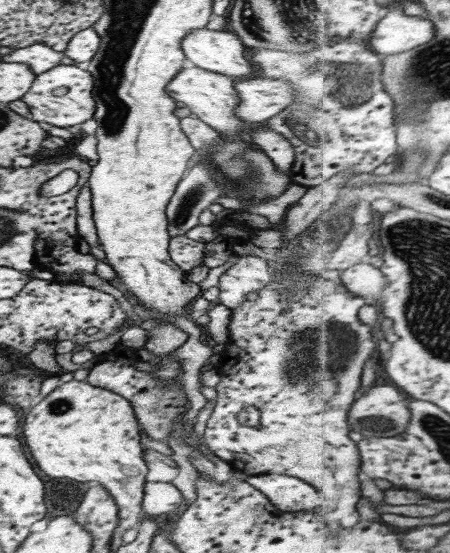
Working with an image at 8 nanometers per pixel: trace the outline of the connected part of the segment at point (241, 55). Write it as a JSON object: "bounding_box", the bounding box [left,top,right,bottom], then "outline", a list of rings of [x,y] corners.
{"bounding_box":[180,27,254,78],"outline":[[[206,27],[192,29],[190,33],[186,33],[186,38],[180,41],[180,48],[188,65],[232,78],[253,77],[254,69],[248,60],[246,46],[239,42],[239,38],[232,31],[226,31],[224,28],[221,31],[208,30]]]}

